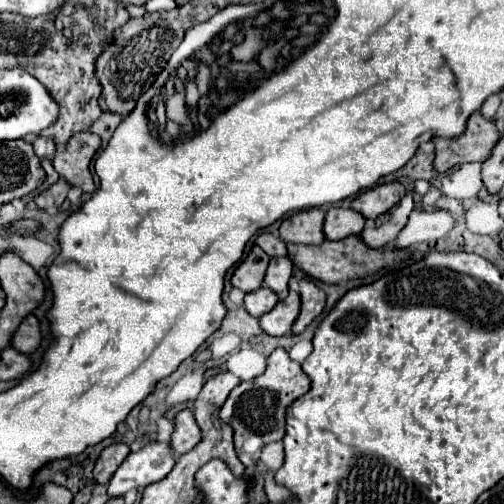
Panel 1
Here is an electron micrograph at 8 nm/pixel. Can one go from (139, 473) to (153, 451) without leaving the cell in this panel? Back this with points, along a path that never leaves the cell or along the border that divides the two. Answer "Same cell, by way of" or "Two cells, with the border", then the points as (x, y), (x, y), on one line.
Same cell, by way of (146, 464)

